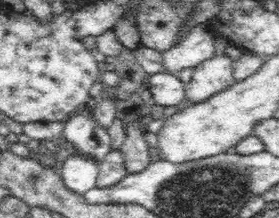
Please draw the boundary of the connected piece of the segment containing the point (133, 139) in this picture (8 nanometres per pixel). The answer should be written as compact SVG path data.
M134 122L127 131L128 142L122 142L118 149L126 160L127 171L132 175L132 172L143 171L149 165L150 158L148 158L148 146L144 141L144 130L140 122Z

